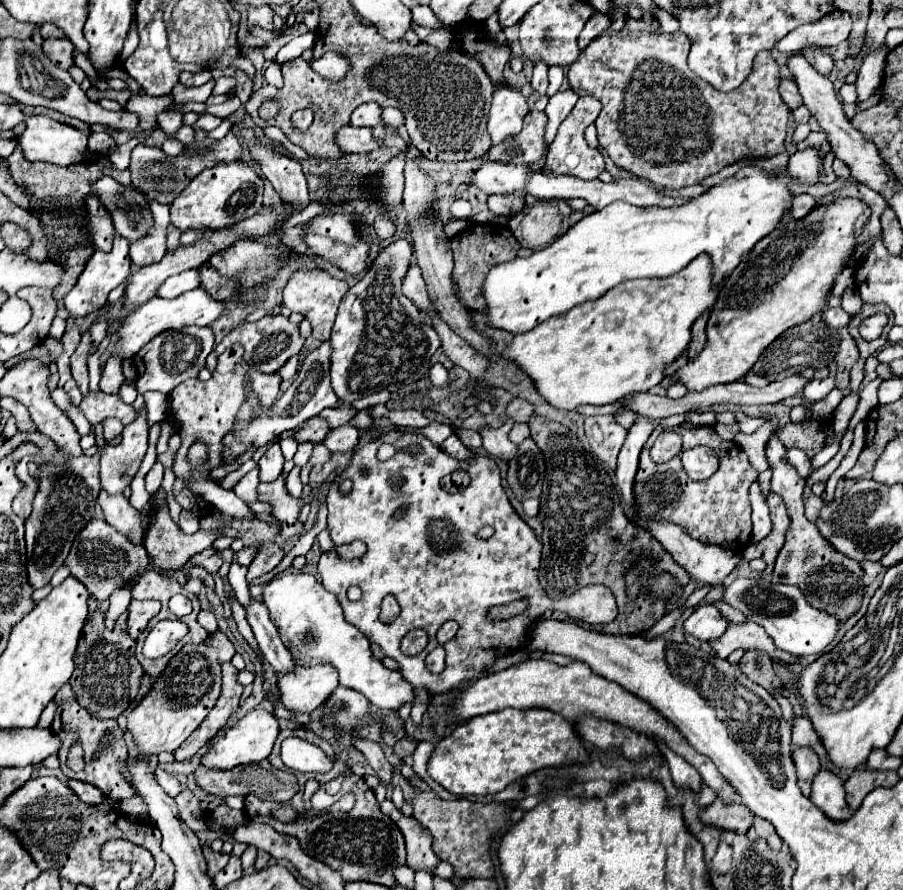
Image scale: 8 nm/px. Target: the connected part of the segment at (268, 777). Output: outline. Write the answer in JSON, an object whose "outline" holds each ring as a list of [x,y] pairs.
{"outline":[[[263,760],[259,764],[245,764],[245,766],[237,766],[233,770],[213,770],[213,768],[207,768],[207,766],[199,766],[195,770],[195,782],[197,786],[211,794],[211,796],[217,796],[217,798],[227,798],[227,796],[257,796],[259,800],[269,800],[269,802],[289,802],[297,790],[299,790],[299,784],[297,784],[297,778],[293,772],[283,772],[283,770],[277,770],[269,764],[269,760]]]}

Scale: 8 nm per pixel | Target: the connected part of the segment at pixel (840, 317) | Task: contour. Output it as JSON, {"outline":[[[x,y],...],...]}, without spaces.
{"outline":[[[827,308],[823,314],[823,322],[827,328],[831,330],[841,330],[841,328],[847,328],[849,322],[851,322],[851,316],[843,310],[843,308]]]}

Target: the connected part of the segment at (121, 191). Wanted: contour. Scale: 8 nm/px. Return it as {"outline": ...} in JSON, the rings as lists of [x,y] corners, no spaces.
{"outline":[[[103,176],[93,182],[91,190],[111,214],[119,236],[133,244],[149,234],[153,228],[153,214],[149,210],[147,196],[141,190],[135,190],[131,184],[121,184],[111,176]]]}

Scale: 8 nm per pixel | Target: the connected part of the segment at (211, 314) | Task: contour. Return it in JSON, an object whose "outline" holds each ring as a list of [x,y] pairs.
{"outline":[[[195,288],[191,292],[185,292],[183,296],[177,296],[173,300],[165,298],[151,298],[147,304],[141,304],[127,320],[121,324],[121,340],[113,354],[121,354],[123,358],[133,358],[135,352],[143,344],[147,344],[153,336],[157,336],[163,330],[181,330],[185,326],[211,326],[219,316],[223,316],[225,304],[219,300],[213,300],[205,288]]]}

